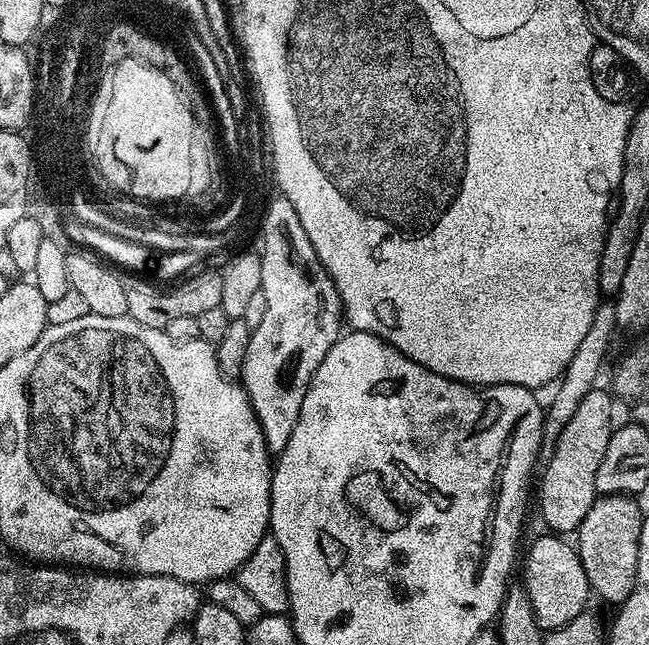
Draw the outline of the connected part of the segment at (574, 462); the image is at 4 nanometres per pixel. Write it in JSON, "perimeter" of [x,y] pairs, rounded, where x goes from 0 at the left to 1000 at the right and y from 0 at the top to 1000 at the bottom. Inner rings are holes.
{"perimeter":[[[920,598],[914,602],[909,611],[903,611],[903,617],[897,617],[895,628],[891,629],[891,636],[878,647],[878,654],[872,659],[872,667],[866,667],[866,673],[860,679],[860,685],[854,691],[854,704],[847,712],[837,721],[835,730],[829,738],[829,750],[832,744],[832,800],[846,812],[849,823],[857,828],[881,828],[886,826],[888,820],[894,817],[897,803],[903,803],[904,792],[911,789],[912,780],[917,778],[921,771],[917,760],[917,743],[921,733],[921,722],[928,718],[928,710],[932,709],[934,691],[940,687],[940,679],[943,676],[943,668],[946,665],[946,654],[943,654],[943,620],[946,622],[946,614],[941,606],[929,608],[929,600]]]}

